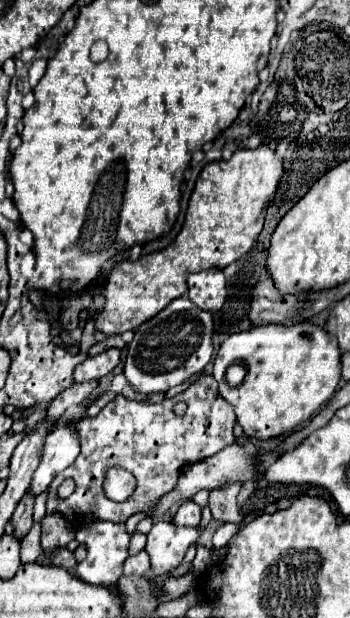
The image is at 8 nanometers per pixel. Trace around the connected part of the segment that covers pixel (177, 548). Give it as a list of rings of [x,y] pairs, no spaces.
[[[160,520],[152,526],[148,532],[148,542],[146,542],[146,552],[150,556],[150,562],[154,570],[150,572],[150,580],[178,568],[190,548],[192,542],[198,542],[202,530],[196,528],[184,528],[176,526],[172,522]]]

